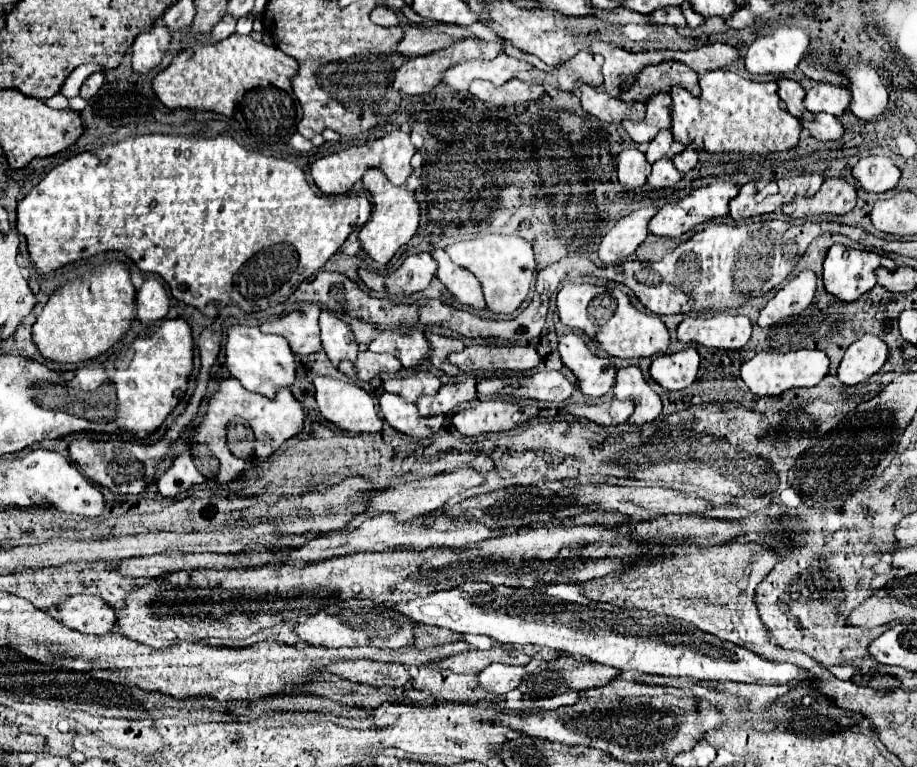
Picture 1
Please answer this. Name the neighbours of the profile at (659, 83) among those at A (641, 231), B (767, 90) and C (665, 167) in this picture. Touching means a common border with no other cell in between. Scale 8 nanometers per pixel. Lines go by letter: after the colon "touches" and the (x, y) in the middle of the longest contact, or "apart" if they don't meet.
A: apart
B: touches (687, 90)
C: apart

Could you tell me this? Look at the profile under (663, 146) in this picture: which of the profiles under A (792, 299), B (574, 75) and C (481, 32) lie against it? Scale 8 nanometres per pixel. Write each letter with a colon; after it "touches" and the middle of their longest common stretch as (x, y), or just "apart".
A: apart
B: apart
C: apart

